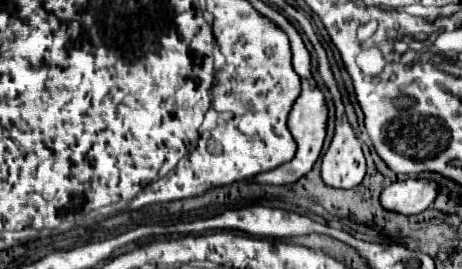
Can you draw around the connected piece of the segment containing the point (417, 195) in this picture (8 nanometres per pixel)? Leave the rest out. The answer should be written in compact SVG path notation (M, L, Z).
M403 179L391 183L381 193L381 205L389 211L415 215L433 205L439 195L439 183L431 179Z

